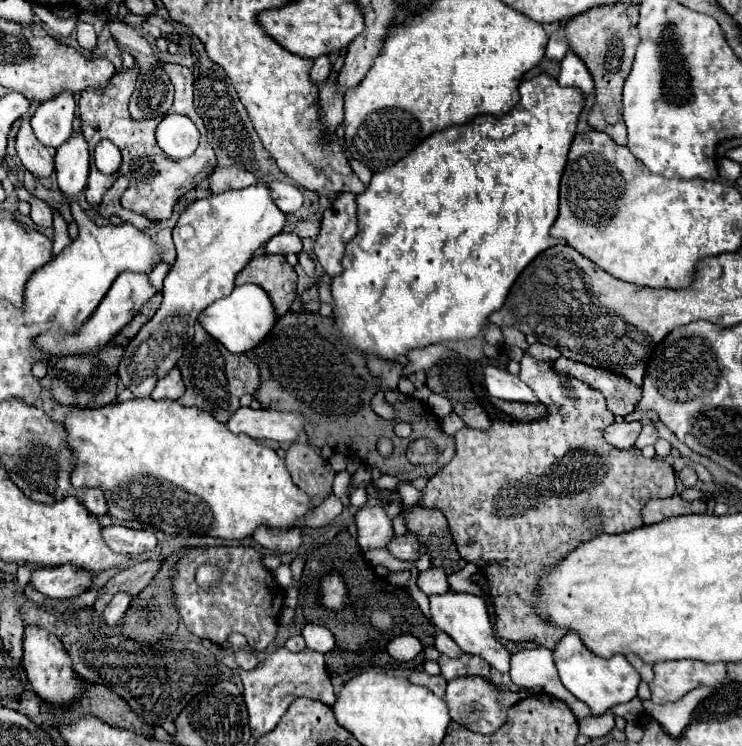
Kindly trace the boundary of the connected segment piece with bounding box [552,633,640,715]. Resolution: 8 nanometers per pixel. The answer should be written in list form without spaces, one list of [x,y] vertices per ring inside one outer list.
[[[566,633],[558,645],[554,647],[554,665],[558,669],[558,677],[562,685],[580,701],[584,701],[594,715],[602,715],[606,709],[618,703],[628,703],[636,697],[640,675],[636,675],[636,669],[626,661],[624,655],[614,655],[610,659],[596,657],[590,653],[580,637],[576,633]]]

